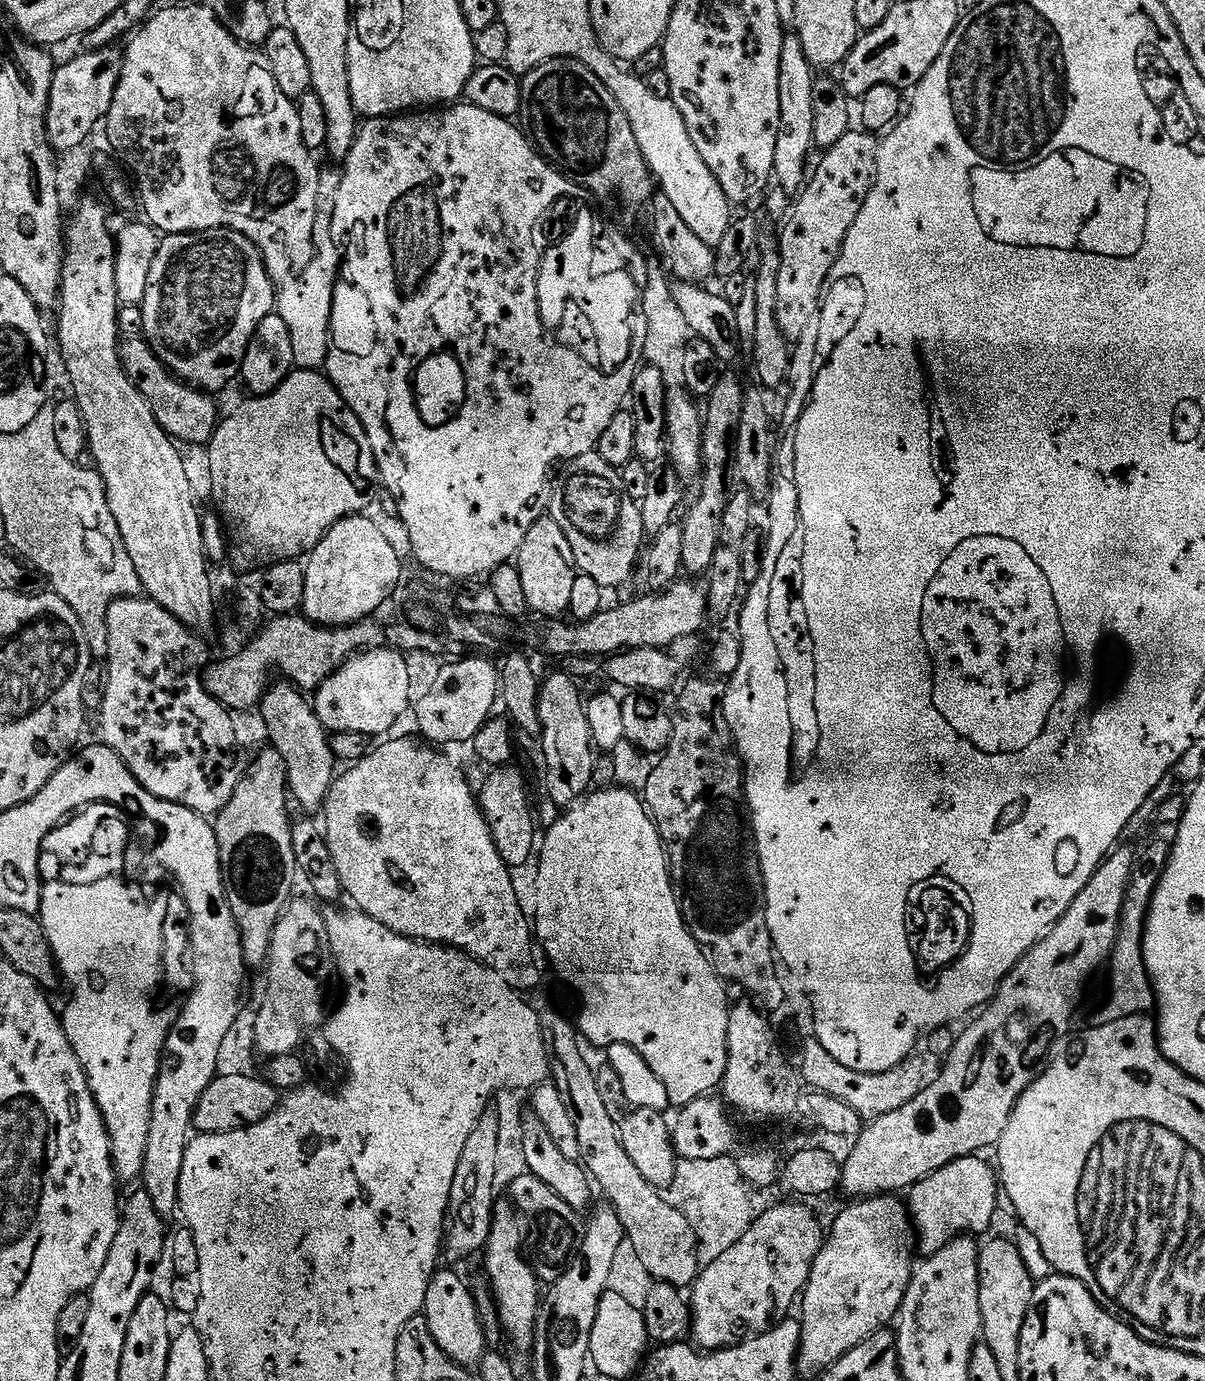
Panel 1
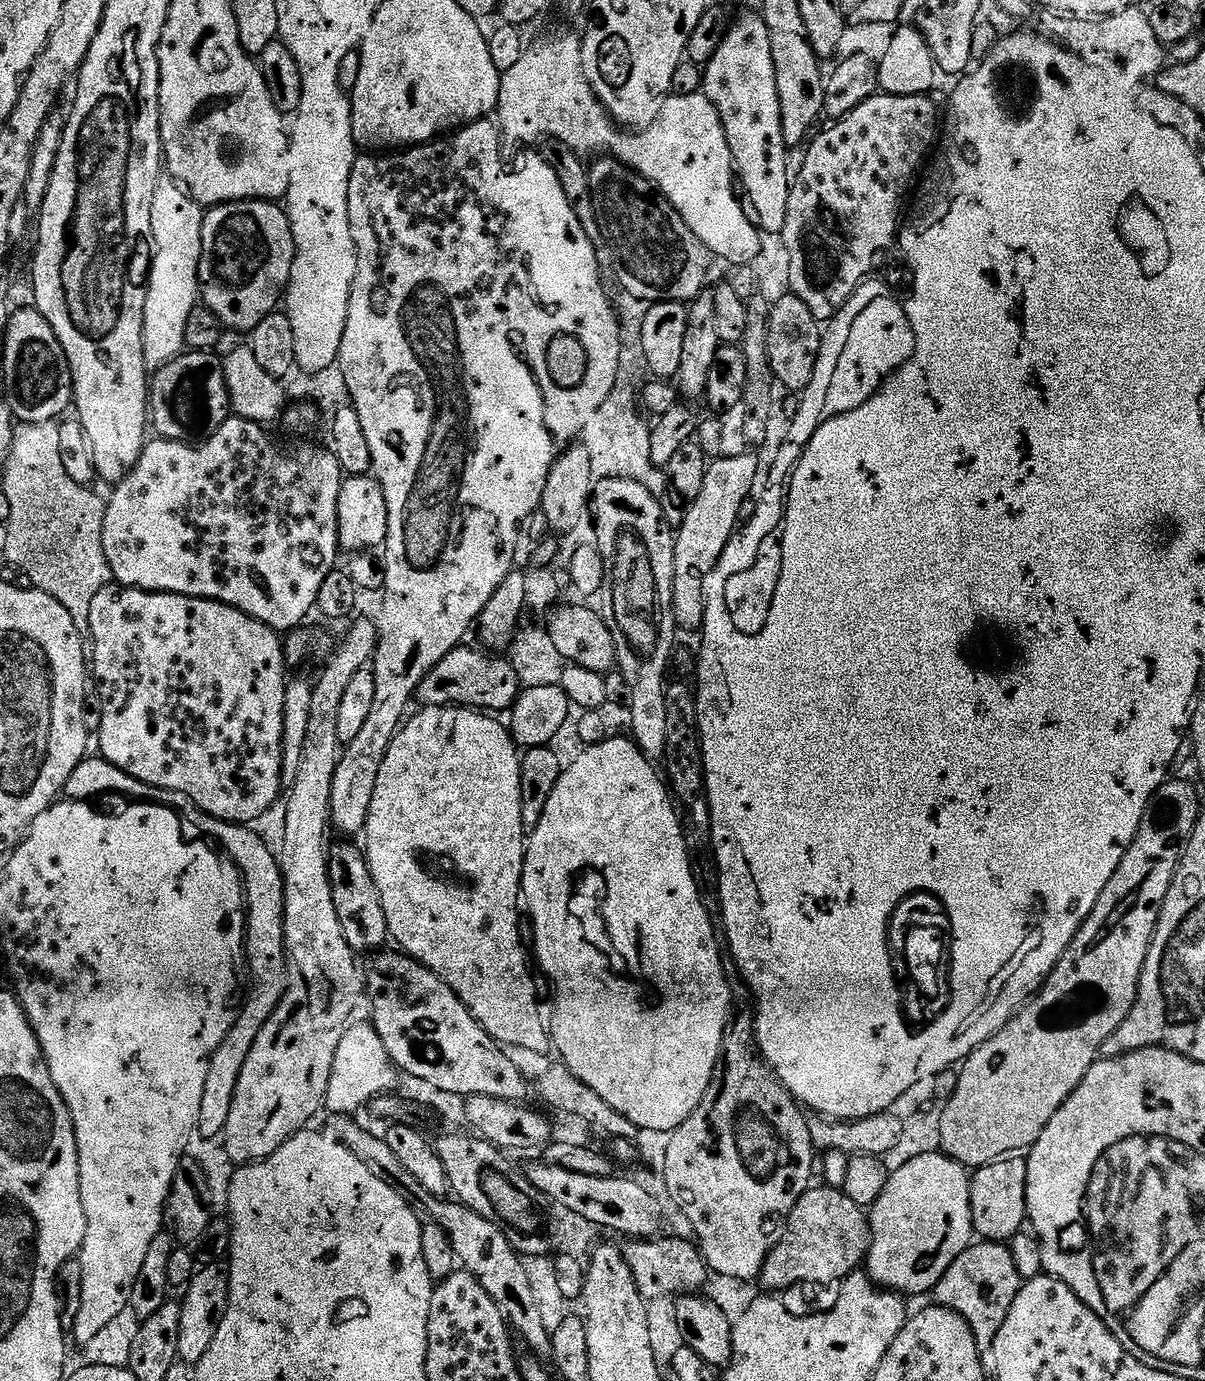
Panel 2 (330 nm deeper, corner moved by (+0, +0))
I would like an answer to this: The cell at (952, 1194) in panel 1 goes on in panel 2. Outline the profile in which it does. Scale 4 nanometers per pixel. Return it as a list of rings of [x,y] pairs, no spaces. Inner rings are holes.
[[[1009,1154],[971,1173],[970,1214],[977,1237],[988,1242],[1008,1242],[1025,1227],[1028,1215],[1028,1161],[1023,1155]]]

